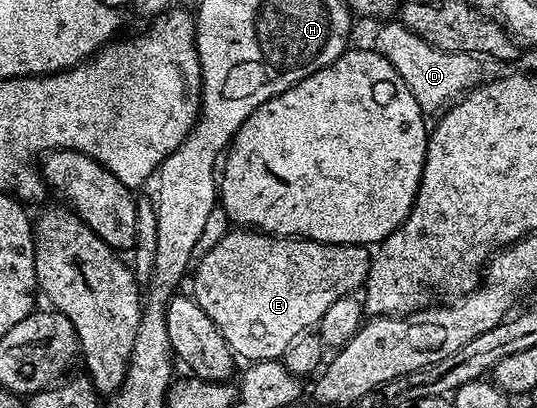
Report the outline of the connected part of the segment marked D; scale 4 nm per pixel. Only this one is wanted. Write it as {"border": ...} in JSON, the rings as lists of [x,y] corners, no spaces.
{"border":[[[388,22],[376,36],[375,51],[380,52],[398,70],[408,89],[414,94],[418,106],[426,114],[463,95],[474,83],[478,68],[473,55],[462,52],[444,52],[426,42],[417,32],[411,32],[402,22]]]}

